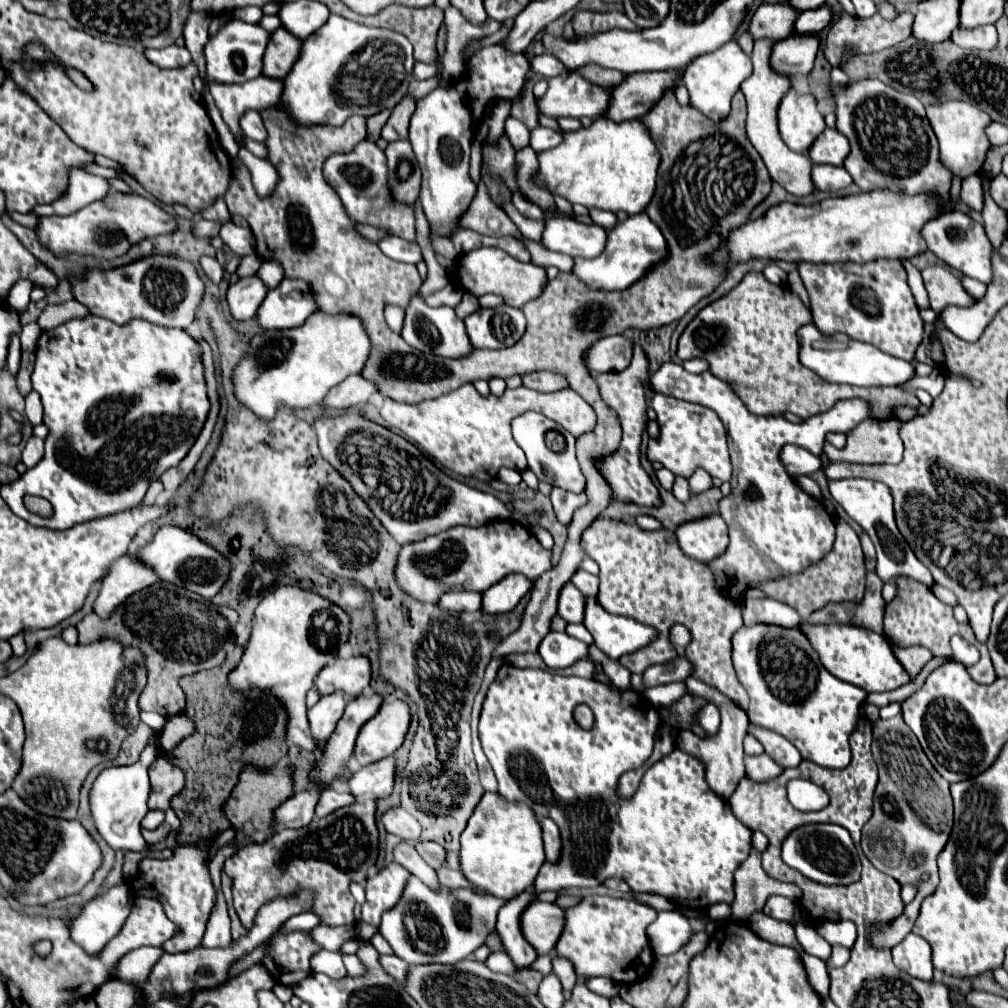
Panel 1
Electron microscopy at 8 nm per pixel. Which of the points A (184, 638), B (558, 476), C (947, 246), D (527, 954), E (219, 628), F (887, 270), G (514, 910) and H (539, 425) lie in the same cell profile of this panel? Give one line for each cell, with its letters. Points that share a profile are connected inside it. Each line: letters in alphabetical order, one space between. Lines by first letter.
A E
B H
C
D G
F

